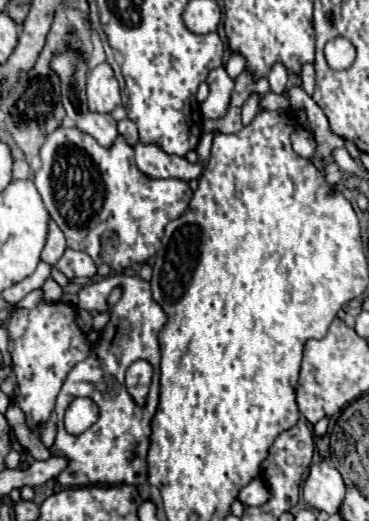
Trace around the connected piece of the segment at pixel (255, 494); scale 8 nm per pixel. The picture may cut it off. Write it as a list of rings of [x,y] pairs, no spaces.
[[[257,477],[257,479],[253,479],[249,485],[245,485],[245,487],[239,491],[237,499],[239,499],[243,505],[263,505],[263,503],[269,499],[269,491],[267,491],[263,479]]]

